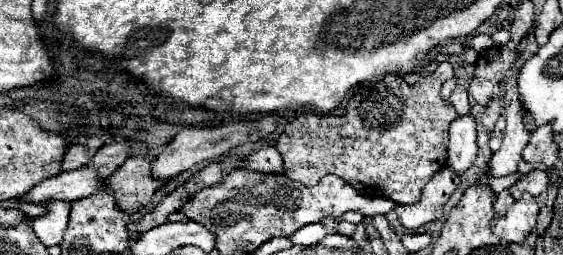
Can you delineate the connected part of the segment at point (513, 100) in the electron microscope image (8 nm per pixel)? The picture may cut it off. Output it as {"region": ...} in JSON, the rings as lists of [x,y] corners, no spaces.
{"region":[[[516,76],[510,78],[504,86],[504,140],[498,152],[492,154],[488,172],[492,176],[508,176],[518,172],[518,162],[522,160],[522,150],[530,140],[528,130],[524,130],[524,122],[520,122],[520,100],[516,98]]]}

